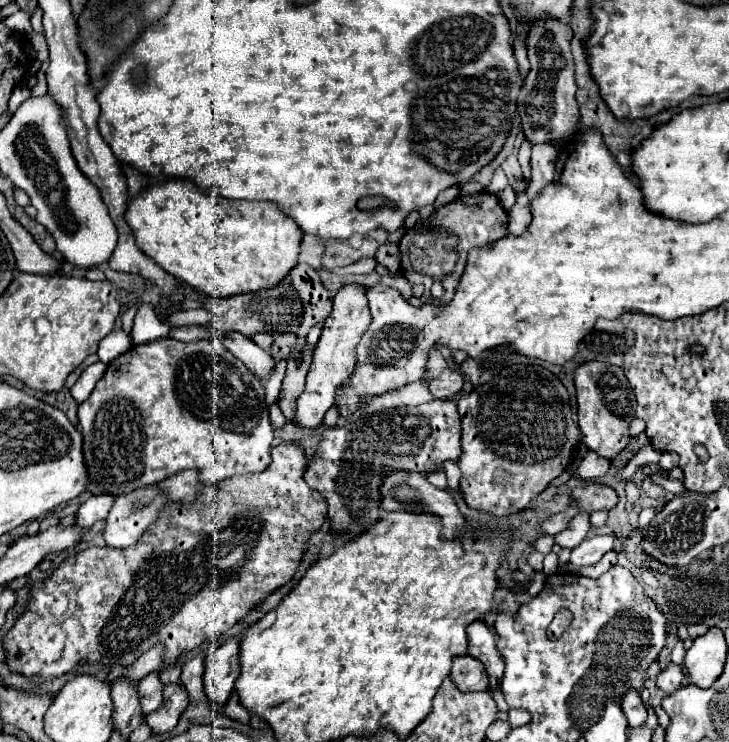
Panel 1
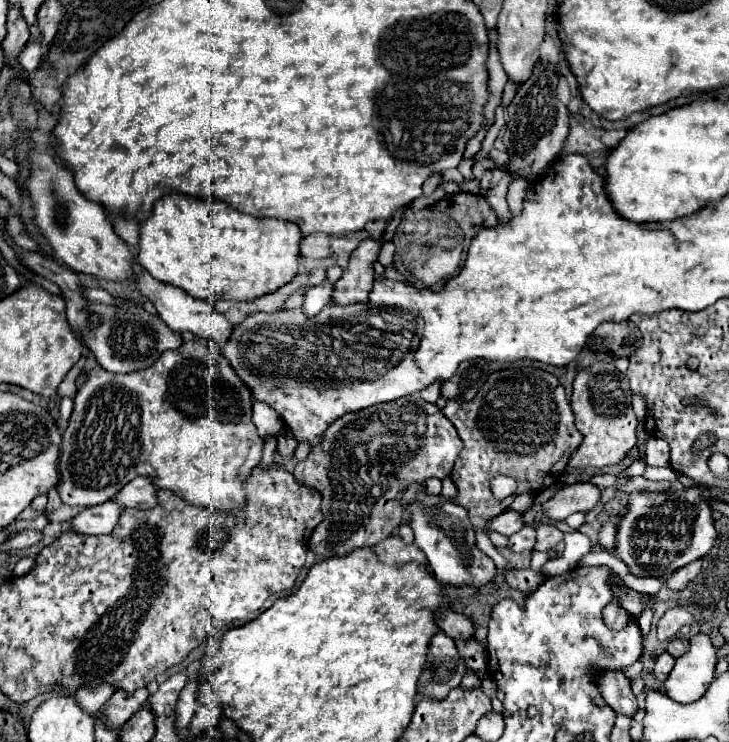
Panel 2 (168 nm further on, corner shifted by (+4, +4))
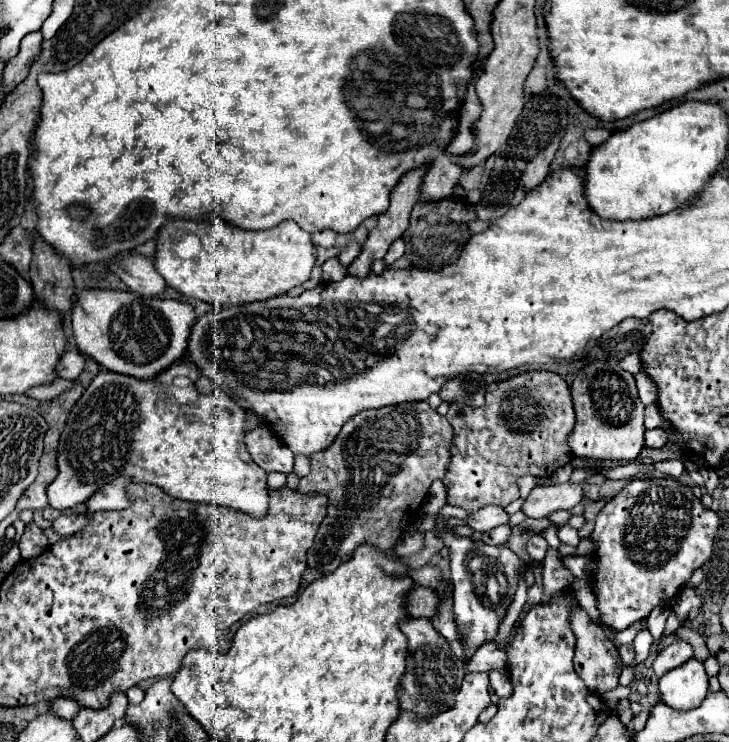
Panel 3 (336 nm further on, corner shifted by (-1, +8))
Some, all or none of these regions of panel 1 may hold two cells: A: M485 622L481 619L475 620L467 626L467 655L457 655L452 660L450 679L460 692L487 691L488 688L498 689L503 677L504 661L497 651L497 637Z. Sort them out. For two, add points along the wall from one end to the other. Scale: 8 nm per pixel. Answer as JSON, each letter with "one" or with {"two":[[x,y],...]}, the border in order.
{"A":{"two":[[467,655],[470,654],[476,657],[482,663],[489,676],[489,687]]}}

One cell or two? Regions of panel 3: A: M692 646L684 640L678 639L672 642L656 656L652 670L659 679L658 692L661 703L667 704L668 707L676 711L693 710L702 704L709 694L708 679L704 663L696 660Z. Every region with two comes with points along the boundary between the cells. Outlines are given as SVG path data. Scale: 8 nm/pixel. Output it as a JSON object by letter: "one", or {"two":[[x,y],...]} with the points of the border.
{"A":{"two":[[693,657],[666,672],[659,679]]}}

